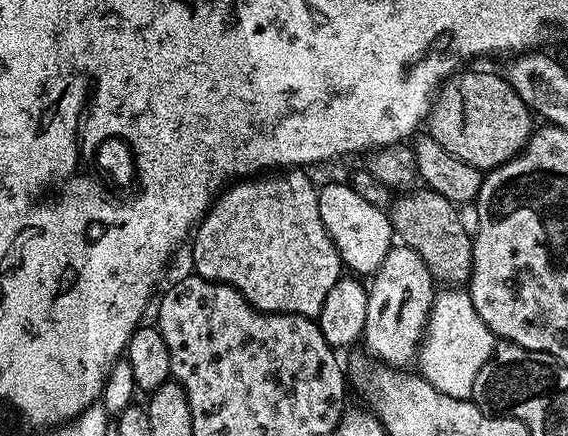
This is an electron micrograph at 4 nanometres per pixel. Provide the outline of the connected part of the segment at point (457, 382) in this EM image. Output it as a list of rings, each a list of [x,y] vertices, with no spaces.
[[[447,290],[436,295],[435,307],[426,333],[426,342],[421,354],[423,356],[423,376],[430,387],[441,394],[449,394],[458,400],[471,400],[473,382],[477,382],[477,374],[481,366],[495,351],[497,337],[485,326],[485,322],[477,314],[470,295],[463,290]]]

